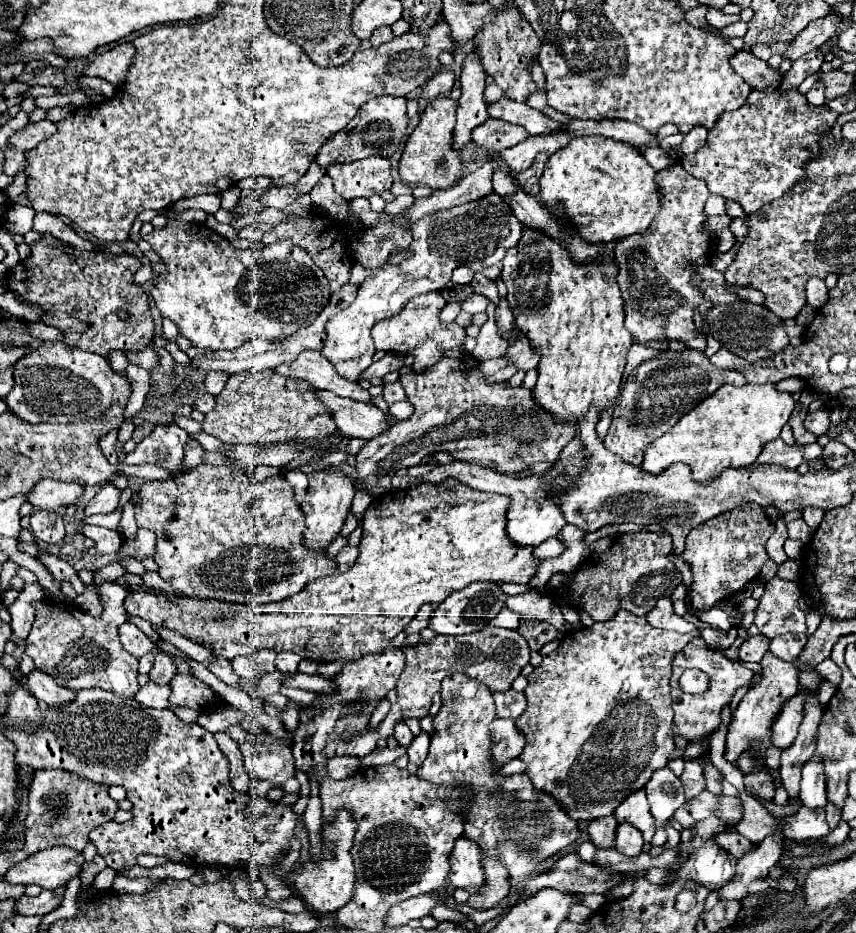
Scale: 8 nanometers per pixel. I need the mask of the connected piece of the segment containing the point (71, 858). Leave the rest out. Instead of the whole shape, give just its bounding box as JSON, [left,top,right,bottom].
[4,846,84,890]

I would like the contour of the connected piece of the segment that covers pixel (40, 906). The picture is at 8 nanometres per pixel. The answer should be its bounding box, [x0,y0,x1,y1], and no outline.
[16,890,62,916]

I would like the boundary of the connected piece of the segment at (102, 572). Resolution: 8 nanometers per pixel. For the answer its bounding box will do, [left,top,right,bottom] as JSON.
[94,562,126,584]

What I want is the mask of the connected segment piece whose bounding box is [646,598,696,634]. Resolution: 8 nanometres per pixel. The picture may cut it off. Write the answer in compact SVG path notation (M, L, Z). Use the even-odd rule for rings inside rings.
M670 598L658 600L658 604L646 614L646 620L648 620L648 624L652 624L656 628L674 630L674 632L680 632L680 634L686 634L686 632L696 630L696 626L692 622L688 622L682 616L676 616L674 614L674 608L672 608Z

